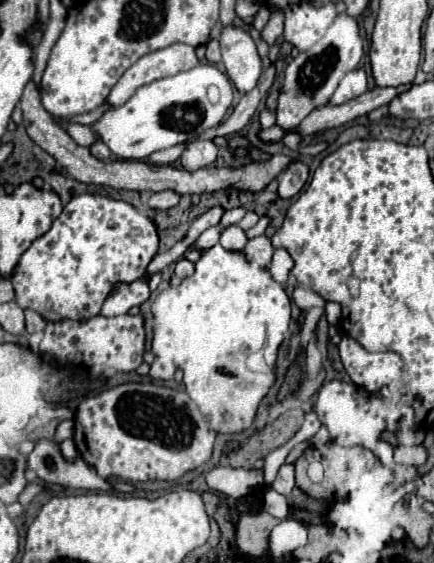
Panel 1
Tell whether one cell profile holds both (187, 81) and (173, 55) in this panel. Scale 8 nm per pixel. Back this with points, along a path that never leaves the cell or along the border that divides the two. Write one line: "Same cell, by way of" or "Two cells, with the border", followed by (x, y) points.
Two cells, with the border (111, 106), (119, 106), (126, 103), (135, 94), (135, 91), (143, 85), (152, 83), (157, 79), (164, 79), (165, 77), (188, 71), (198, 65)

